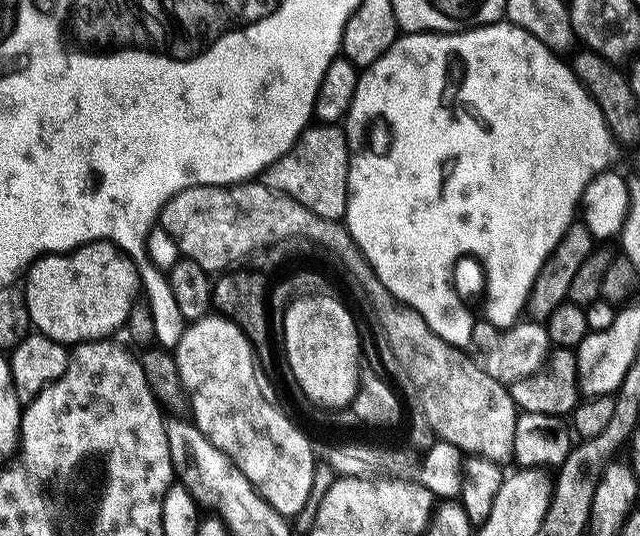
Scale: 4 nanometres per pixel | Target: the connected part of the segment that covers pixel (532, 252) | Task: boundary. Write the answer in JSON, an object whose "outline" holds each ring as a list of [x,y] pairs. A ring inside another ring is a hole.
{"outline":[[[497,22],[482,24],[478,28],[466,28],[463,32],[410,32],[397,35],[390,50],[386,50],[386,54],[382,54],[382,58],[378,58],[378,62],[374,62],[369,68],[360,72],[358,86],[354,90],[354,102],[350,102],[350,110],[342,124],[344,133],[348,135],[348,210],[346,213],[348,233],[352,235],[352,241],[360,247],[364,259],[375,270],[376,277],[384,283],[386,290],[390,290],[390,294],[397,300],[418,310],[418,314],[422,314],[422,318],[426,318],[426,322],[430,326],[430,330],[434,330],[434,334],[438,334],[447,344],[453,344],[458,349],[464,350],[469,347],[467,344],[471,342],[472,331],[476,328],[476,315],[484,316],[485,322],[493,324],[498,328],[497,330],[511,328],[521,319],[520,311],[522,313],[525,311],[528,298],[532,295],[532,287],[546,262],[546,258],[555,250],[558,242],[566,234],[566,230],[577,219],[578,209],[584,199],[584,191],[596,176],[613,167],[612,159],[616,156],[617,137],[609,128],[602,110],[596,104],[596,99],[578,82],[571,67],[565,61],[563,64],[559,58],[561,57],[555,51],[547,48],[534,34],[528,33],[524,28],[509,22]]]}

